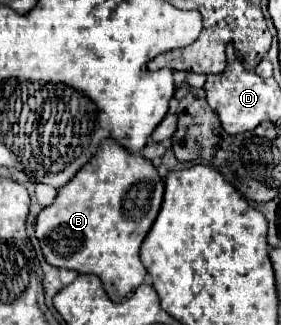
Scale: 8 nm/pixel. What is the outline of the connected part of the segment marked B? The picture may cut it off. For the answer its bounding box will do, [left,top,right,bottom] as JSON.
[35,137,163,301]

